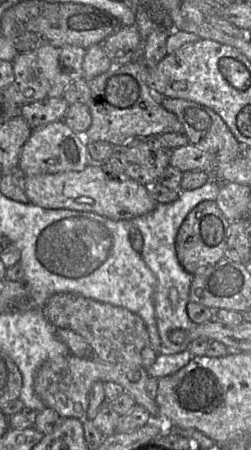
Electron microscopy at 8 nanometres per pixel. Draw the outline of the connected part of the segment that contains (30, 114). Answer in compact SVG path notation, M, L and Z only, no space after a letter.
M61 96L45 98L19 107L19 114L26 120L31 129L44 124L62 121L69 103Z

